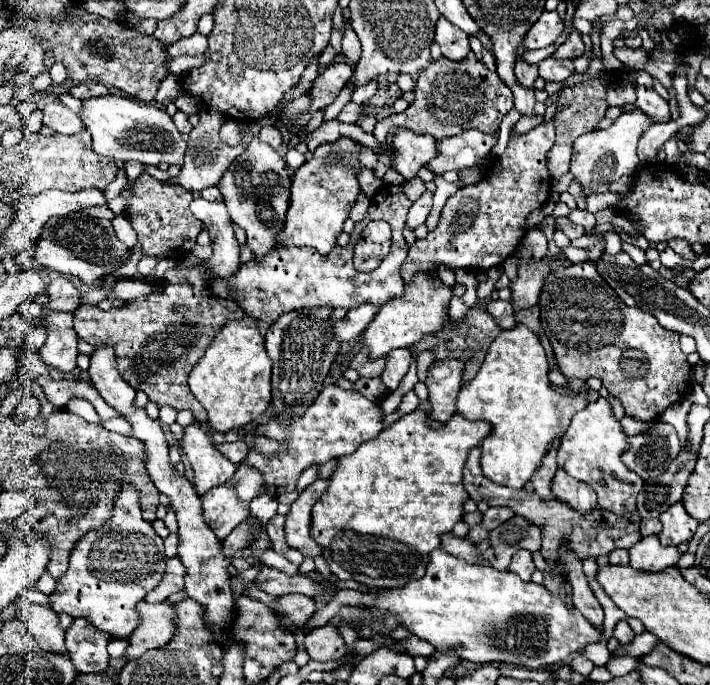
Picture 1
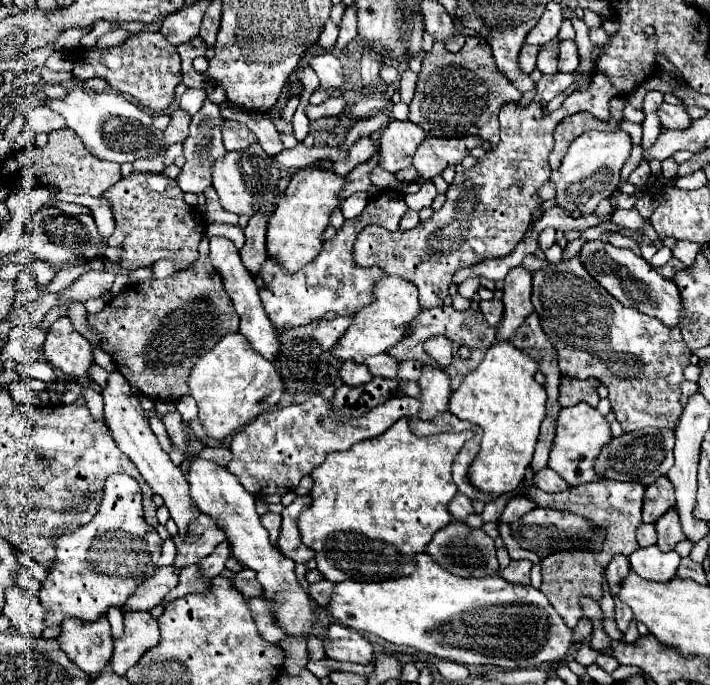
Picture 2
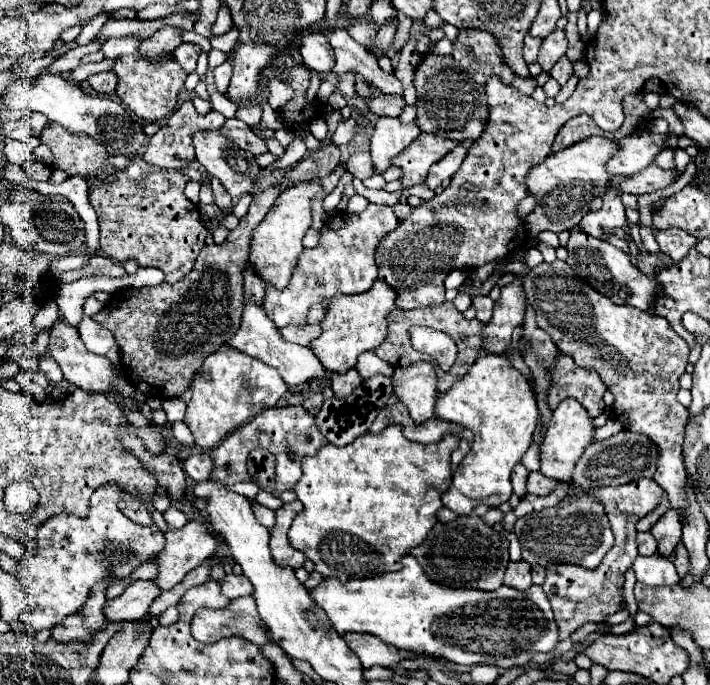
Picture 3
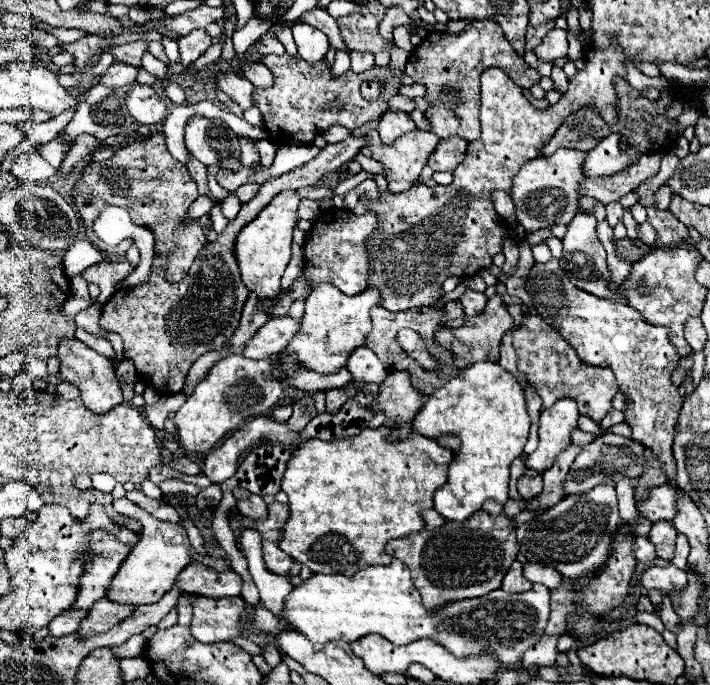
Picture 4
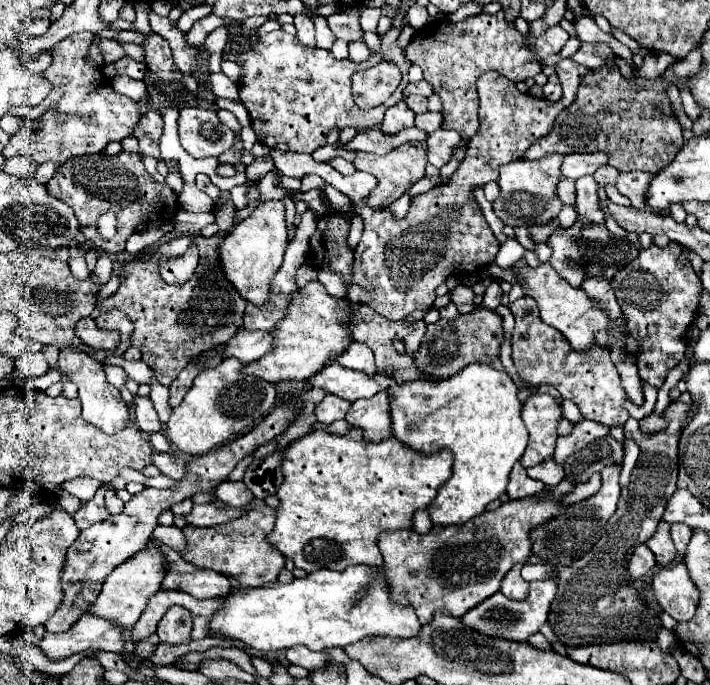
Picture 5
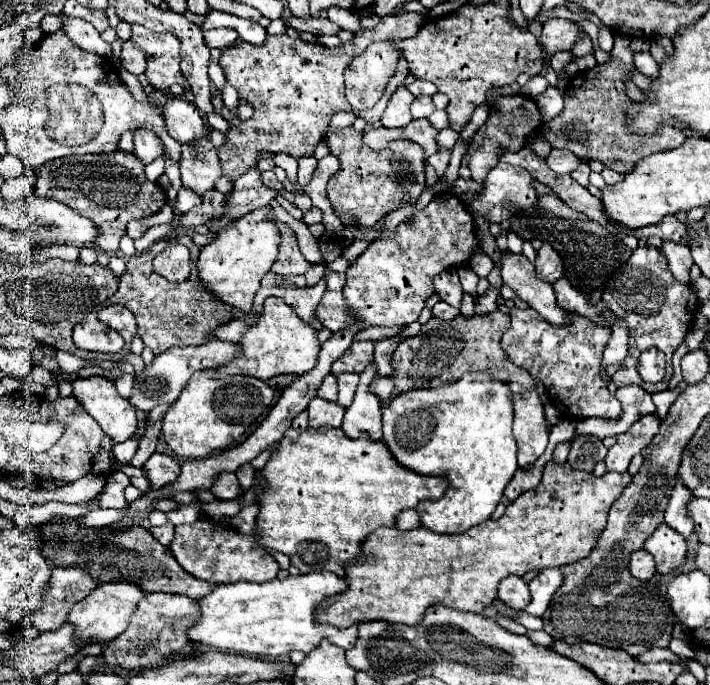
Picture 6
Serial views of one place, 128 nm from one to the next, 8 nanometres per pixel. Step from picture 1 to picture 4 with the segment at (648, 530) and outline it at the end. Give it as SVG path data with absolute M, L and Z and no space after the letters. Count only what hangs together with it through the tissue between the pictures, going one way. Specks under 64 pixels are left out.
M636 536L634 544L632 544L632 550L634 550L634 558L638 562L652 562L656 558L656 552L654 552L654 544L648 540L648 538L642 538L642 536Z

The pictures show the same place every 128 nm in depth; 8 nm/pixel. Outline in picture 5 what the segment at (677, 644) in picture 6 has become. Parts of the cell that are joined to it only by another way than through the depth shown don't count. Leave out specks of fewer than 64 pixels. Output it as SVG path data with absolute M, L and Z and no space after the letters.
M662 627L658 630L657 639L660 649L667 653L670 645L676 641L676 636L670 630Z

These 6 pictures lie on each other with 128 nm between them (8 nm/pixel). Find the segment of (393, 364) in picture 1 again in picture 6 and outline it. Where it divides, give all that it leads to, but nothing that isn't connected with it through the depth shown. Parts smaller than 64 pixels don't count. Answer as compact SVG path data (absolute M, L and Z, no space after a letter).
M352 342L352 346L332 364L332 374L360 374L370 362L374 360L374 344L366 342Z

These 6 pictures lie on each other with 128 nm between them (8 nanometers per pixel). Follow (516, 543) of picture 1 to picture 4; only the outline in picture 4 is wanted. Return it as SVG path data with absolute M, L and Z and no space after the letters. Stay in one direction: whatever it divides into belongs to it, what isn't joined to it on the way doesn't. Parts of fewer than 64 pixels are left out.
M598 484L592 492L566 496L542 516L536 516L516 528L516 534L520 540L520 552L528 558L528 562L548 564L564 578L576 578L584 572L596 570L608 558L610 532L618 522L620 514L614 484Z

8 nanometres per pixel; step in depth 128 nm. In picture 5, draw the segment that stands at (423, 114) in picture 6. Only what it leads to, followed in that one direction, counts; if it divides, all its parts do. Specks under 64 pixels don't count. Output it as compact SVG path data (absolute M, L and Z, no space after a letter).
M406 96L406 102L408 102L410 110L414 110L416 114L428 110L428 100L424 96Z

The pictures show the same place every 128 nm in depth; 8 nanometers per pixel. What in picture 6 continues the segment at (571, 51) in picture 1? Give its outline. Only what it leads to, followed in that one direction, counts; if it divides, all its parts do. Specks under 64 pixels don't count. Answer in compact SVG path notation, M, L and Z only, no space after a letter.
M550 86L544 94L540 94L534 102L536 102L536 106L540 108L542 126L544 126L544 128L546 128L548 122L550 122L552 118L556 118L556 116L562 112L562 108L564 108L562 94L560 94L556 88L552 88L552 86Z

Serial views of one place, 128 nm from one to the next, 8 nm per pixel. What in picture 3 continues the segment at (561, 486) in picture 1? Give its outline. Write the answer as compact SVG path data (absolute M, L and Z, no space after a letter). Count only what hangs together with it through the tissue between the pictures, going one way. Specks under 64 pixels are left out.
M530 472L526 490L528 490L530 494L540 494L540 496L544 496L544 494L552 492L552 488L556 488L556 484L558 484L556 480L546 478L542 472Z

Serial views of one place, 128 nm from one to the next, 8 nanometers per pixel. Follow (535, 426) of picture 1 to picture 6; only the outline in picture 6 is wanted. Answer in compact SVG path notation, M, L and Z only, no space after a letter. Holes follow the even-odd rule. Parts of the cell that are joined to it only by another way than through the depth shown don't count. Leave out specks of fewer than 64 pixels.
M466 372L456 382L446 382L434 390L410 390L396 398L390 398L392 386L392 378L380 376L370 386L370 392L386 400L382 442L396 462L408 470L448 480L448 490L440 500L422 500L416 506L422 526L438 534L462 534L486 522L500 504L504 488L518 468L510 388L486 372ZM356 374L338 376L338 396L340 396L340 404L344 408L348 408L350 402L353 401L356 386L358 386L358 376Z

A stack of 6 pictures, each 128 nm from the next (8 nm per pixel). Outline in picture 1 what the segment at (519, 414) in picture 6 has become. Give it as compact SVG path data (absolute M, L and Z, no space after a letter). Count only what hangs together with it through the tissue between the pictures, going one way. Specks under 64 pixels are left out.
M600 398L598 402L588 404L584 410L572 416L568 430L558 448L558 466L566 470L572 478L586 482L598 494L598 506L614 514L628 514L636 508L636 496L642 488L642 480L636 472L628 470L620 454L628 448L626 434L622 432L620 422L614 418L608 400Z

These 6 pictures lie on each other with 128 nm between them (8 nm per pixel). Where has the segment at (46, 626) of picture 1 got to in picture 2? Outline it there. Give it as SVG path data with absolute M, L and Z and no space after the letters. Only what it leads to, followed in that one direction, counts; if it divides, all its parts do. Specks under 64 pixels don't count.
M12 586L6 592L6 606L2 614L10 620L12 628L28 638L40 638L44 626L44 608L36 596L20 586Z

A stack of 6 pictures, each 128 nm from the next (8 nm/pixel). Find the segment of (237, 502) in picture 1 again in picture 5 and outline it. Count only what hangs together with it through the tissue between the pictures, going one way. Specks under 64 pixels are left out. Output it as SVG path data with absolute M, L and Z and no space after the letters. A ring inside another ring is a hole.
M106 490L104 500L106 500L106 510L108 510L111 515L117 515L122 512L124 502L122 502L122 500L120 500L120 498L114 494L114 490ZM154 548L142 550L136 556L128 558L124 564L120 564L106 578L98 598L88 608L88 612L92 612L94 616L112 620L114 624L120 624L120 628L124 628L124 630L130 630L136 624L136 620L140 618L140 614L144 612L148 598L154 596L160 590L164 574L166 574L166 560L164 560L164 556L158 550L154 550Z

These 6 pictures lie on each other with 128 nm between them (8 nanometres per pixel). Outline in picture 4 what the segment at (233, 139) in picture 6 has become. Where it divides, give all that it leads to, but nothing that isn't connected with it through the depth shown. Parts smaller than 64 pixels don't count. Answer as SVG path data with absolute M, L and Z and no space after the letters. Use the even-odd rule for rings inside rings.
M284 52L282 56L262 56L260 60L274 76L270 88L256 88L254 90L254 106L264 116L264 128L268 132L270 142L278 144L292 144L292 146L308 146L312 140L326 132L332 126L344 126L348 130L360 128L384 112L388 112L388 100L398 94L402 86L400 78L386 67L373 67L360 74L348 70L340 76L332 74L332 66L326 60L320 64L308 64L300 56L290 56ZM381 78L384 80L384 90L376 102L368 102L360 94L362 80Z

